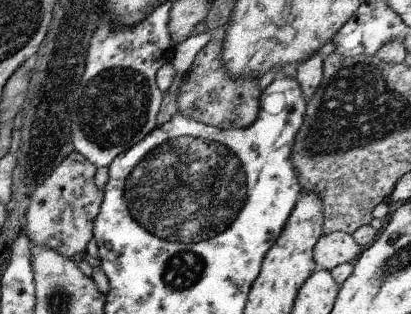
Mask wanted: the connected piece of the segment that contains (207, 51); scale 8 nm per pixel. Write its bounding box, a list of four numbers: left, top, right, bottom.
[177,40,262,129]

